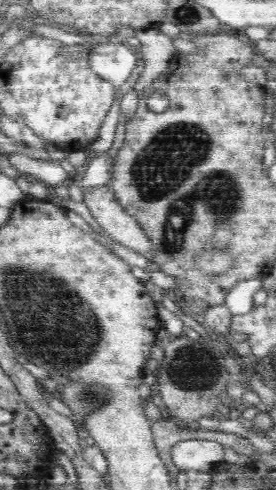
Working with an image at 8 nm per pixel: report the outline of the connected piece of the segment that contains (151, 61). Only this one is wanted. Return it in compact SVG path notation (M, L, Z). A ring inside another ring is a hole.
M157 27L135 28L134 33L141 44L136 51L145 63L133 87L139 96L169 66L177 50L173 45L174 39L165 35Z

